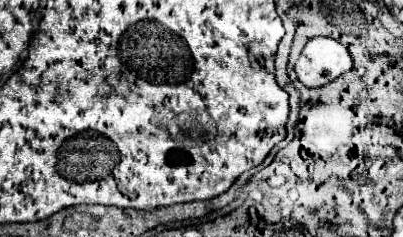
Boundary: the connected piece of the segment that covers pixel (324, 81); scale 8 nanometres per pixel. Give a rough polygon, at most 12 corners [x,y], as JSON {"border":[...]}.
{"border":[[314,37],[294,71],[306,87],[324,87],[352,69],[350,51]]}

